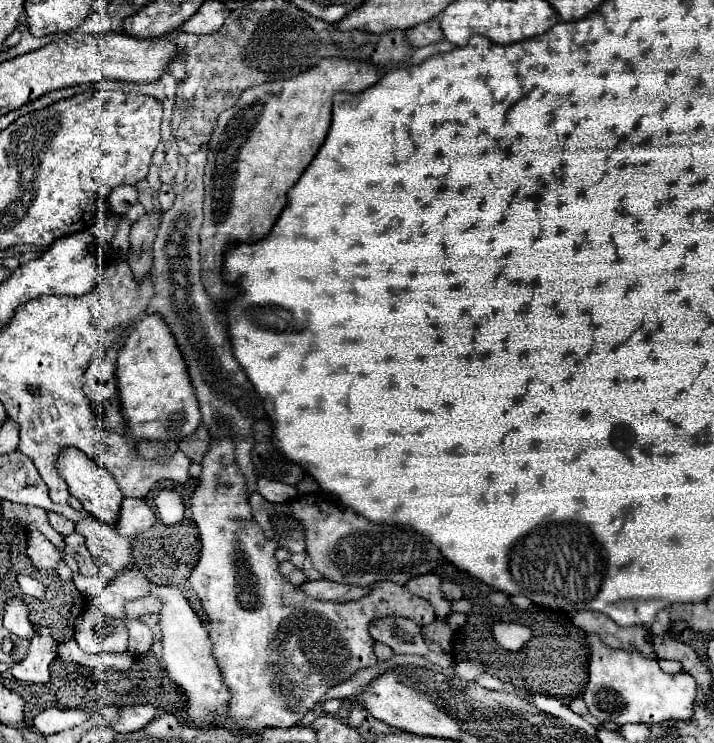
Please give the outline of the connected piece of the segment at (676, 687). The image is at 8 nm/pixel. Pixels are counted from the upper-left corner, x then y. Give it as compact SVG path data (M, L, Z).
M586 634L586 642L590 646L590 660L588 684L584 688L582 700L598 722L658 724L670 718L688 720L692 716L696 682L690 674L664 674L656 660L646 658L636 648L614 650L604 644L596 634Z

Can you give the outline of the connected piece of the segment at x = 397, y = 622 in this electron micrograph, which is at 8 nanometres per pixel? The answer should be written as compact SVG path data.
M400 616L376 618L370 624L370 636L382 644L388 644L398 654L426 656L428 652L428 646L424 644L418 624L410 618Z

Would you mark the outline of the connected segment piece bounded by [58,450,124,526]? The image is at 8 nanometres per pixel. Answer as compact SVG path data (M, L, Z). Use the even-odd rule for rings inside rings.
M64 450L58 458L58 470L60 470L60 476L66 480L70 494L80 500L82 508L90 516L94 516L104 526L114 526L118 522L120 504L122 504L124 496L116 484L116 480L112 478L112 474L108 474L104 468L96 466L90 458L84 458L84 454L80 454L80 450Z

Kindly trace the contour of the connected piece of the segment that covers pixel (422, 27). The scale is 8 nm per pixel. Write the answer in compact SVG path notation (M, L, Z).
M432 18L430 22L422 22L414 28L408 28L404 34L406 34L406 40L412 48L420 48L420 46L428 46L428 44L444 40L438 18Z

